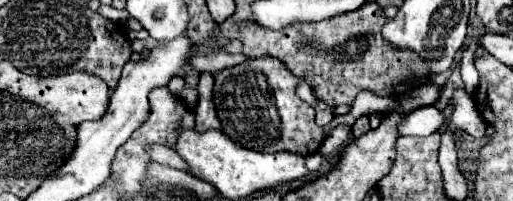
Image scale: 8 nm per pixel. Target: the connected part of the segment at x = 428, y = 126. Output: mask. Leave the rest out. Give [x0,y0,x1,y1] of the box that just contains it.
[400,106,446,136]

